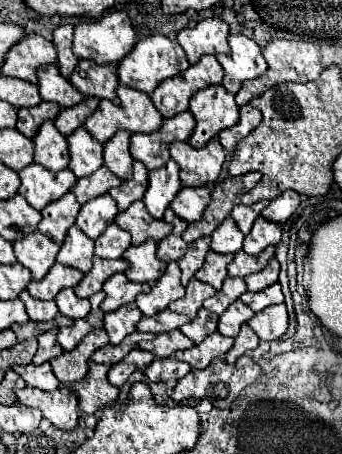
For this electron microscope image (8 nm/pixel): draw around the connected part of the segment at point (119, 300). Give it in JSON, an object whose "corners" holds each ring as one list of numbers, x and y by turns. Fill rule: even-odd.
{"corners":[[115,273,113,277,109,277,103,285,103,291,107,293,105,301,101,303,103,313,111,313,117,311,119,307,135,301,135,297,143,291,141,283,133,283,129,281,123,273]]}

